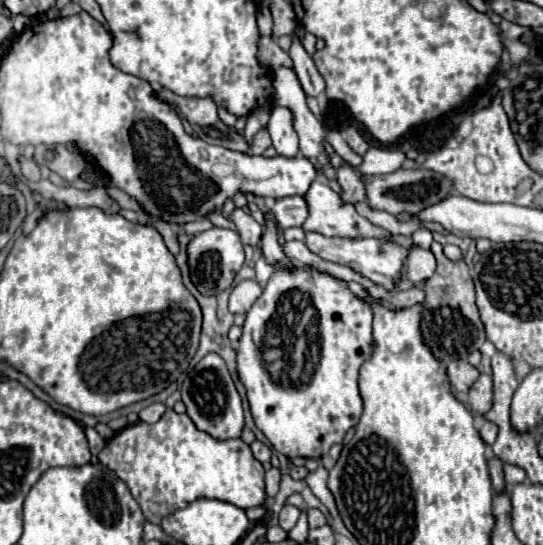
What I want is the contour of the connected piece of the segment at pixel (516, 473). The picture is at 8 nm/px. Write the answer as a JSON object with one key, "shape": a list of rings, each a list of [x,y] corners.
{"shape":[[[504,464],[504,478],[506,478],[506,486],[512,488],[520,482],[526,482],[526,472],[514,464]]]}

